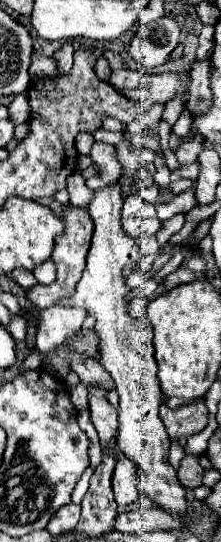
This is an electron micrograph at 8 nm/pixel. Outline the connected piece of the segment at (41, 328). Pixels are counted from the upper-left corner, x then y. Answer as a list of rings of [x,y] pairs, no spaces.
[[[52,306],[40,312],[36,348],[48,353],[78,331],[86,318],[84,308]]]

